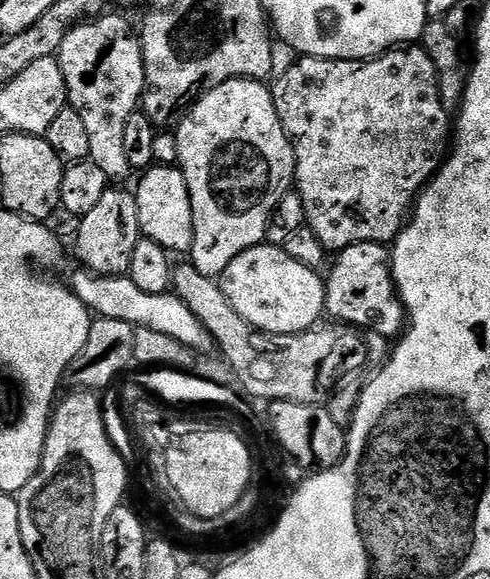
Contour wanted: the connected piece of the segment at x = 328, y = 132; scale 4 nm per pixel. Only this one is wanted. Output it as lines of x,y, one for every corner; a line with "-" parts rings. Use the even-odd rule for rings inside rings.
409,44
404,48
386,50
384,54
378,54
376,58
368,60
338,60
301,56
283,76
276,78
271,89
275,112
283,124
289,143
293,146
293,155
297,161
295,192
303,200
307,225
325,245
326,251
340,252
346,250
348,246
354,246
360,242
392,243
393,239
406,226
417,195
429,185
433,175
441,169
442,159
446,157
447,147
451,142
451,114
450,111
443,108
437,87
437,73
425,49
417,44

